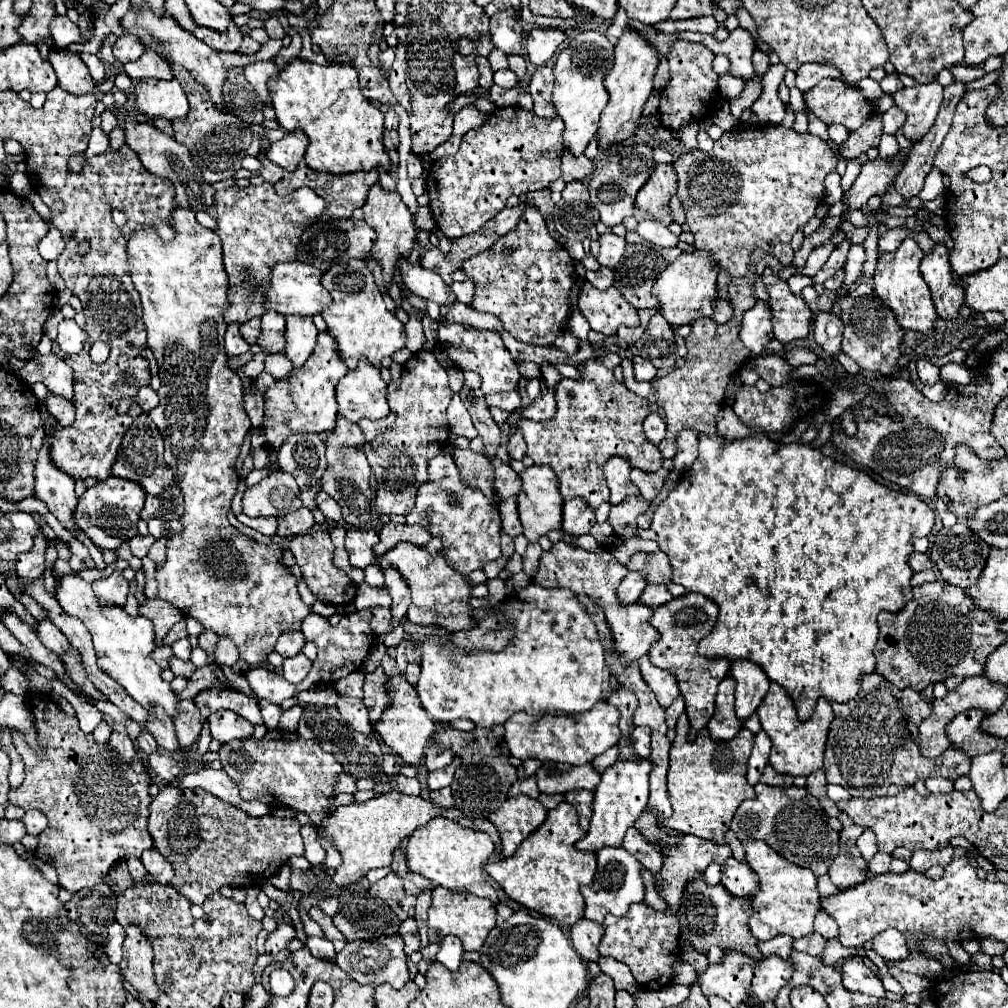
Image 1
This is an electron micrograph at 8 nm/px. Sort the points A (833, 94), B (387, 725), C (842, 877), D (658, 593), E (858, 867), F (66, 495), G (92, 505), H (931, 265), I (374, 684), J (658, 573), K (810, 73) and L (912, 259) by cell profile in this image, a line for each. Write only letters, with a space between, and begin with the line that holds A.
A
B
C E
D
F
G
H
I
J
K
L

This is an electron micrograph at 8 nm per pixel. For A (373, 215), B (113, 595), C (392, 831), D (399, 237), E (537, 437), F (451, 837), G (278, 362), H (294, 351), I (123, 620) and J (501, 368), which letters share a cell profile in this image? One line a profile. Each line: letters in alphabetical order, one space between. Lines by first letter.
A D
B
C
E
F
G
H
I
J

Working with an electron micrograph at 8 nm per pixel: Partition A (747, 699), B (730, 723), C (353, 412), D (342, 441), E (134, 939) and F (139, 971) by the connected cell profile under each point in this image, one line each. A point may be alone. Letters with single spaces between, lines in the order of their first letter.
A
B
C
D
E F

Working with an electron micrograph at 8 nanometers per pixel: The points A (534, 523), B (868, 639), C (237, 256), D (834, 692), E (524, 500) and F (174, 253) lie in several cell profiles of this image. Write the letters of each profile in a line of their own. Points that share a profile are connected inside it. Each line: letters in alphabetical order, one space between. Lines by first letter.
A E
B D
C
F

